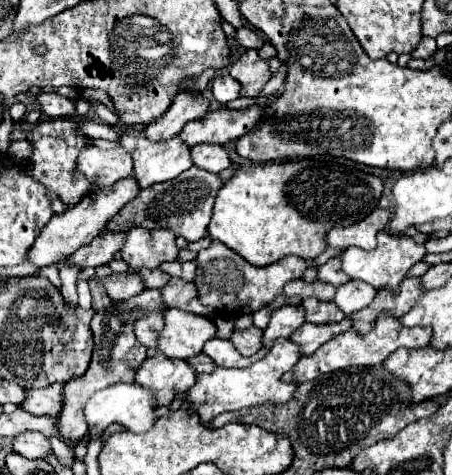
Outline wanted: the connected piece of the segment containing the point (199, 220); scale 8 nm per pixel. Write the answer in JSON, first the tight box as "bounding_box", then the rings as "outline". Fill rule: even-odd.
{"bounding_box":[105,166,223,242],"outline":[[[191,166],[179,178],[163,184],[155,184],[153,188],[141,190],[131,202],[127,202],[107,224],[105,232],[125,232],[133,226],[147,230],[171,230],[175,236],[183,236],[187,242],[201,240],[207,234],[207,224],[211,220],[211,210],[215,202],[215,194],[223,180],[207,170]]]}

